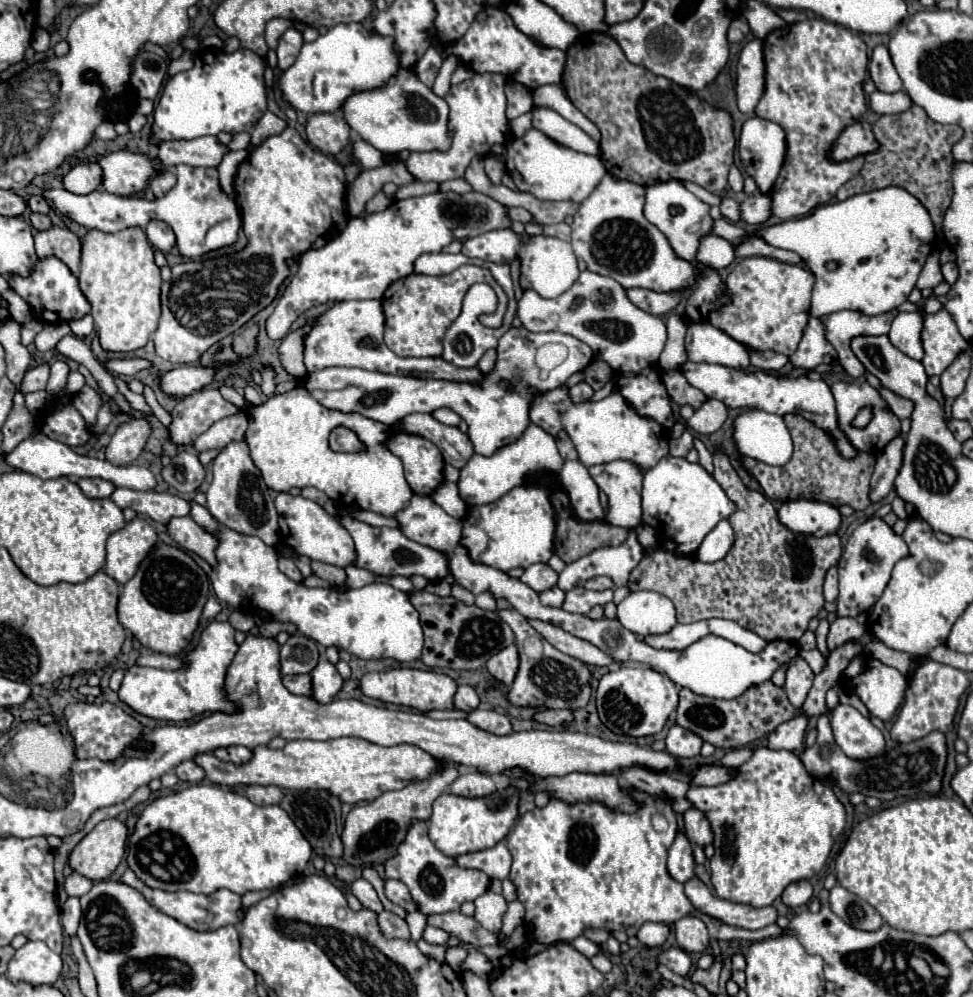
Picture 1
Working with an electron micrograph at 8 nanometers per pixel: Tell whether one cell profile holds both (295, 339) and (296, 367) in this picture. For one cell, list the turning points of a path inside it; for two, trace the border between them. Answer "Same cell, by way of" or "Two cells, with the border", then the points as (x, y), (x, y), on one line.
Same cell, by way of (291, 353)

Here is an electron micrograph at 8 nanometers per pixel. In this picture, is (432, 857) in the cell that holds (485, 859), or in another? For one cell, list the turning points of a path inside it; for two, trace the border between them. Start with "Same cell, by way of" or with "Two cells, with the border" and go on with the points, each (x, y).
Two cells, with the border (455, 858), (456, 864), (458, 866), (461, 866), (462, 868), (482, 870), (482, 872), (488, 874), (488, 876), (490, 876), (491, 879)

